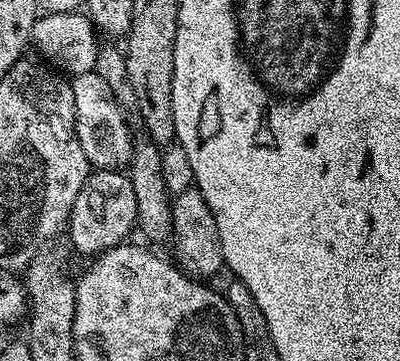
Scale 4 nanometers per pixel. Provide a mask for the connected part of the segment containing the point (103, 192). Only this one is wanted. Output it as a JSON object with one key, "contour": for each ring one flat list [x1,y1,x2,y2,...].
{"contour":[[96,169,83,183,81,192,77,194,77,201,71,211,71,219,67,222,66,235,71,235,71,244,79,252,85,252,88,257,94,257,100,252,108,252,110,248,116,248,124,243,127,236,136,227,139,215,137,214,137,200,134,193,130,175,118,169]]}

